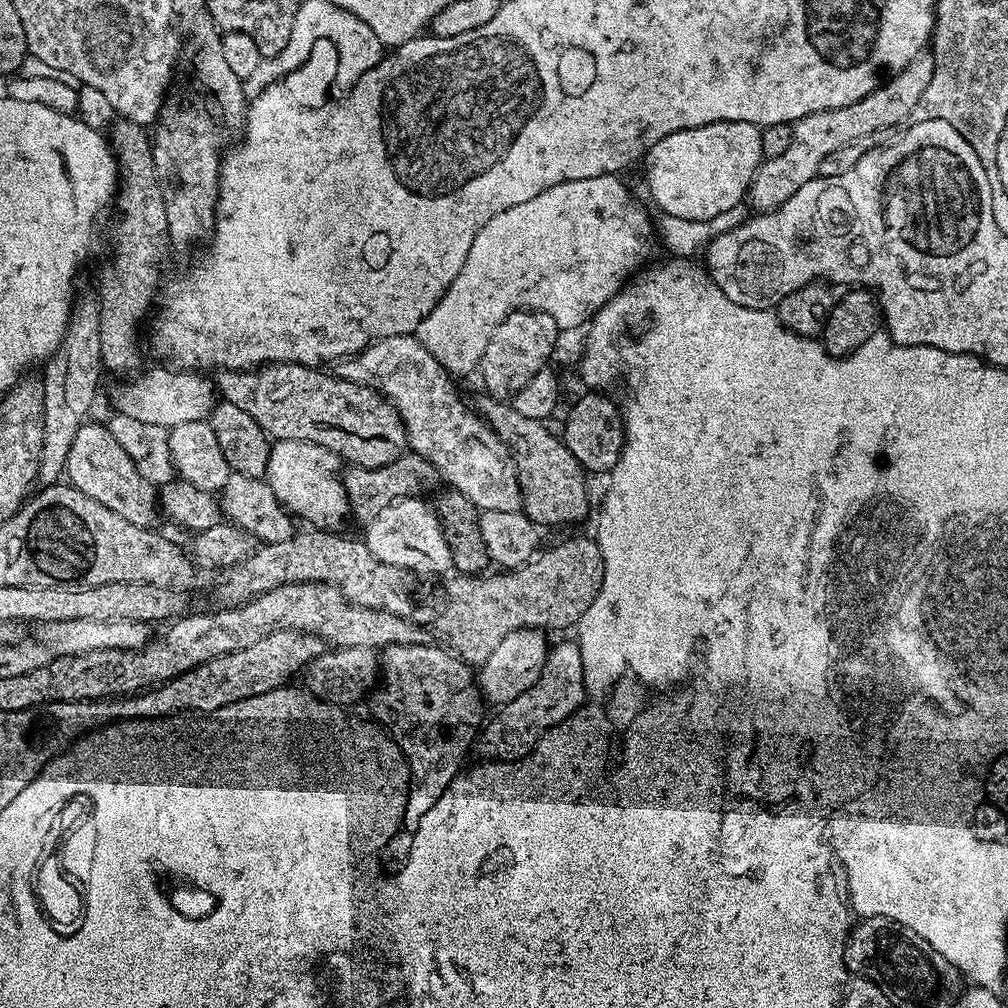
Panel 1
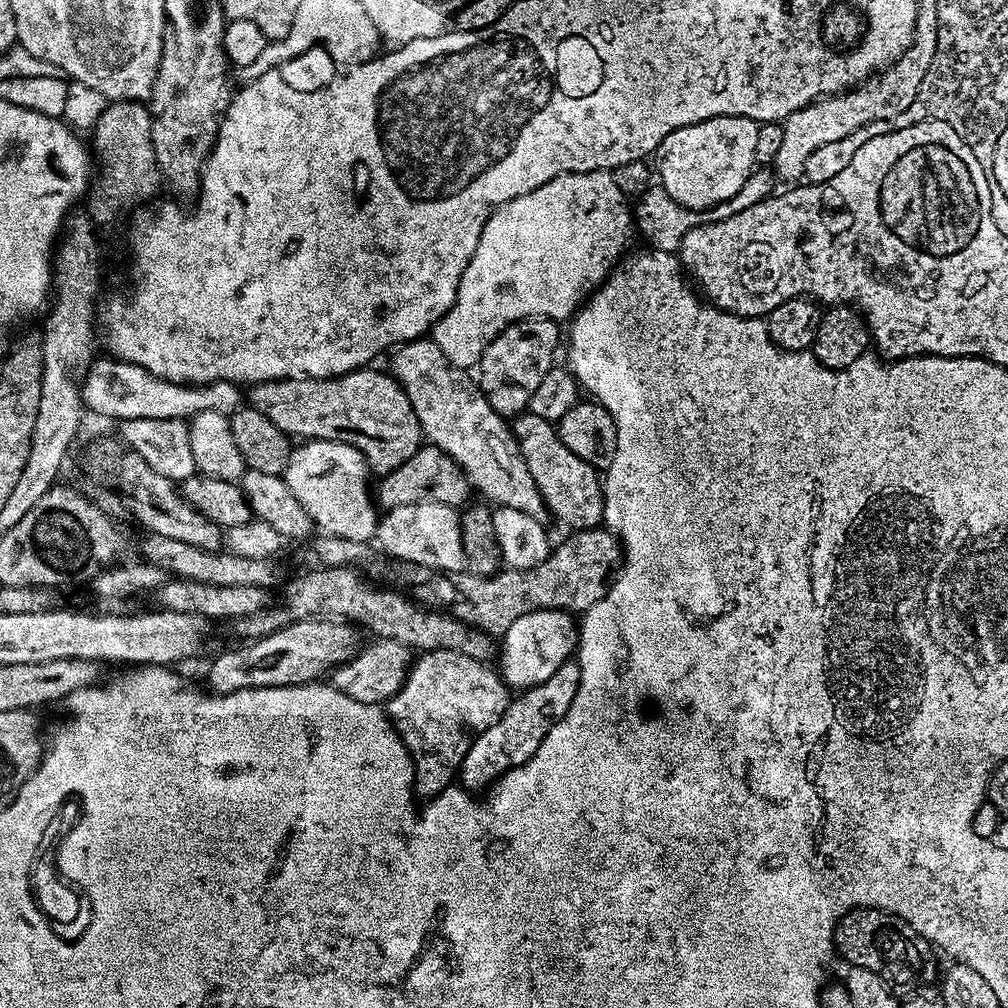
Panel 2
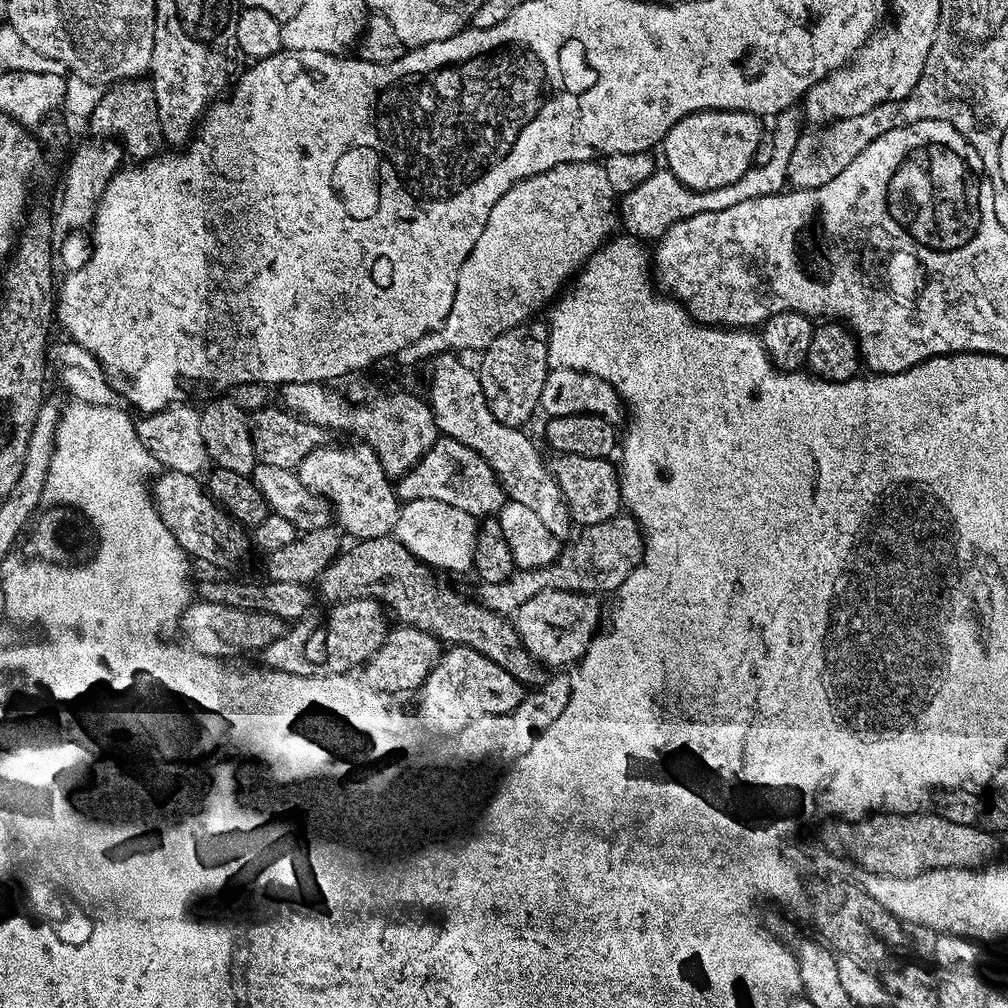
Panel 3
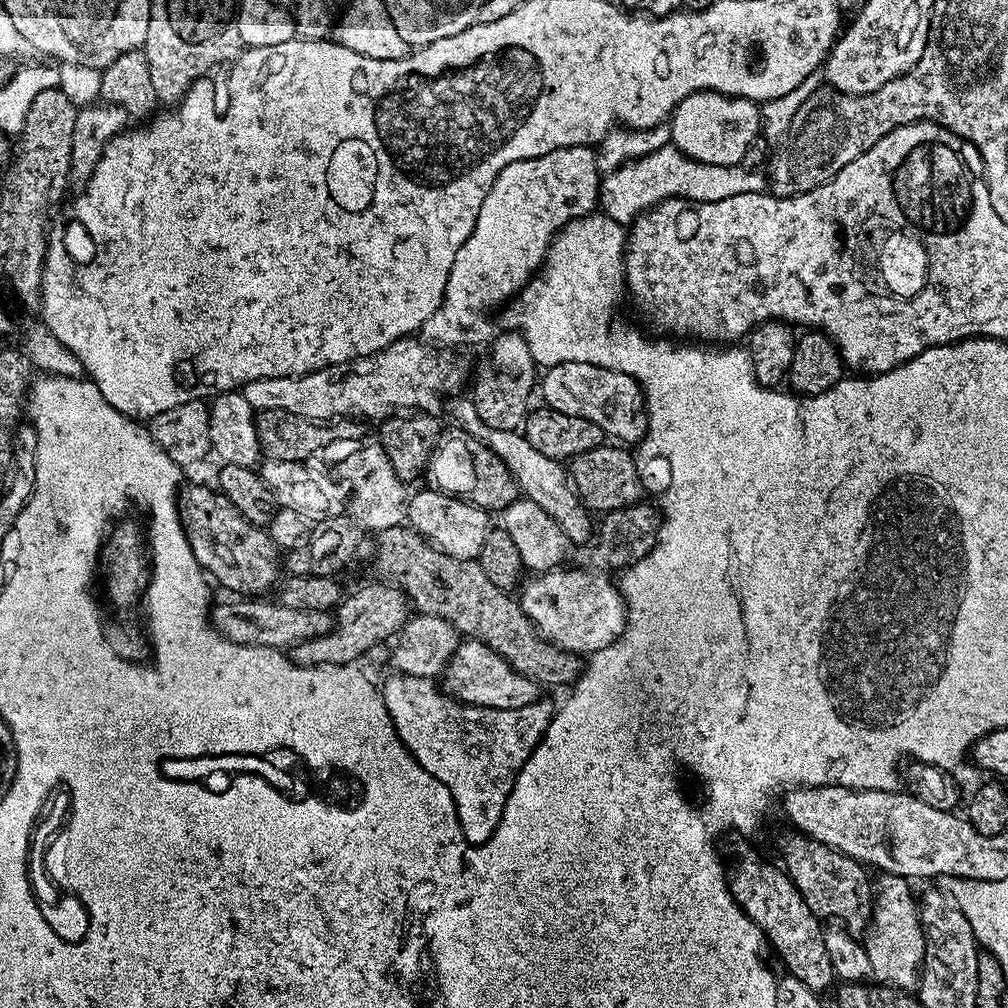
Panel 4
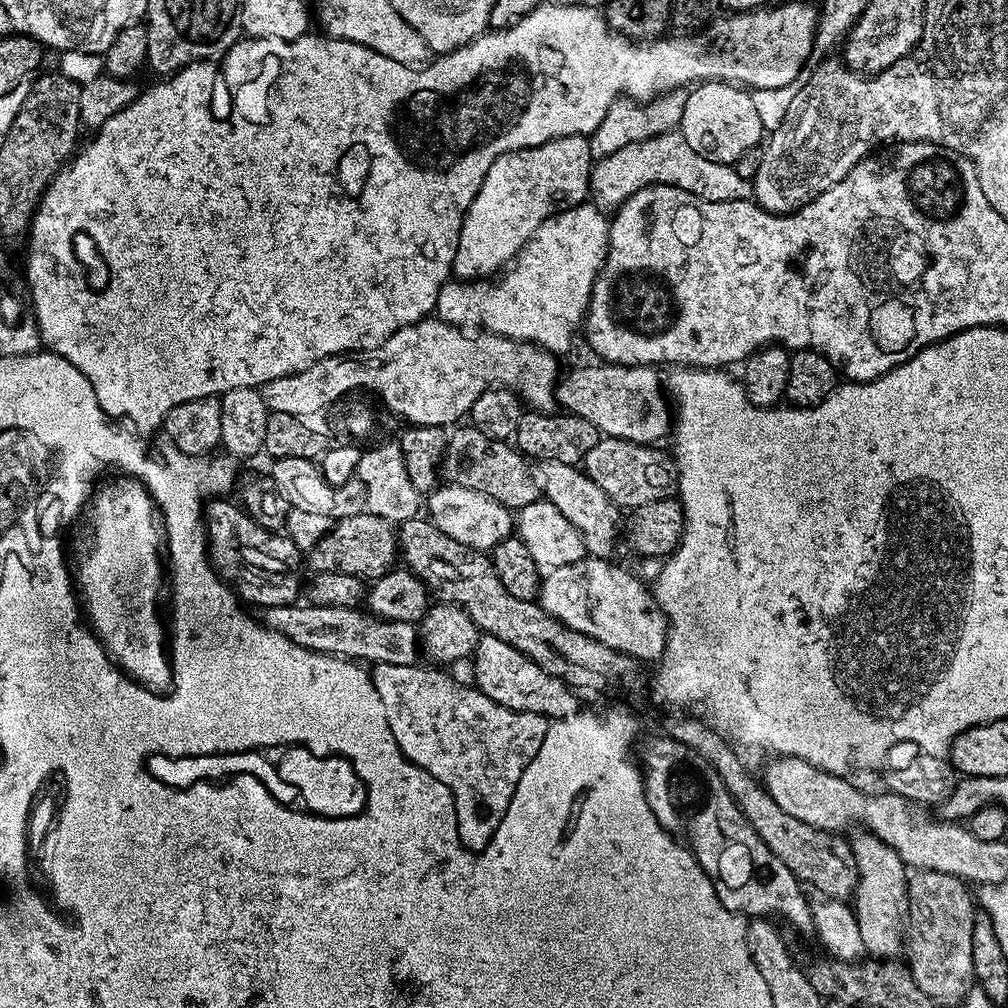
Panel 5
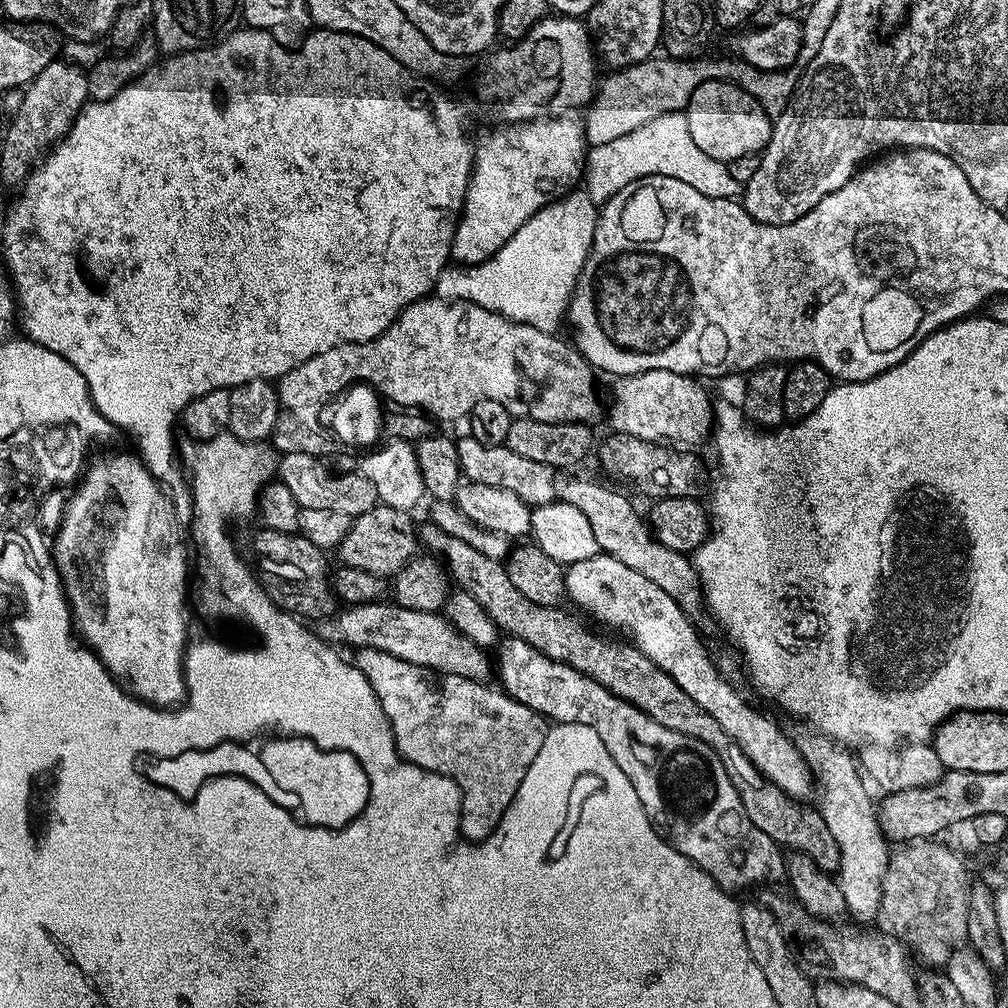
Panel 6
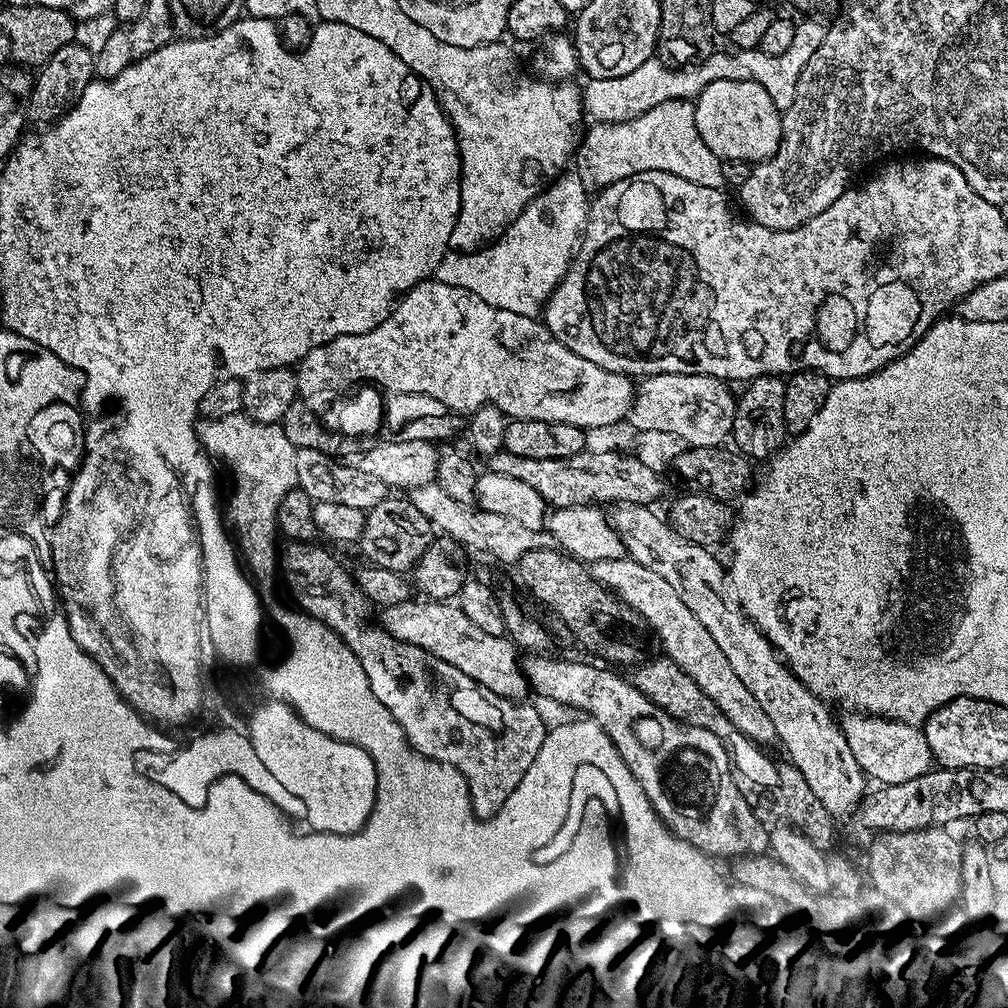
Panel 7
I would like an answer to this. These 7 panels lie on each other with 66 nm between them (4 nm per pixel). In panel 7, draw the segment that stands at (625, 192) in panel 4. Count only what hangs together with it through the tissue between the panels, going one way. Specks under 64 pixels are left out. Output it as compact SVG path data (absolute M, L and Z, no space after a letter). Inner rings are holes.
M667 100L632 120L617 124L593 123L591 127L585 136L583 133L574 153L575 175L589 189L599 190L646 170L678 174L678 178L698 182L698 186L725 187L722 161L702 142L696 125L696 105L691 100Z

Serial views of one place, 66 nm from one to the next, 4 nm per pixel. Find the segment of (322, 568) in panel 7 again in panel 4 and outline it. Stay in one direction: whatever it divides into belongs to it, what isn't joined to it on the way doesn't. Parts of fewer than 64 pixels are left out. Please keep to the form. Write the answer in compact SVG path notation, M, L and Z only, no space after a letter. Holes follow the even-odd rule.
M192 484L187 488L188 485L178 500L180 520L201 568L217 585L220 583L236 592L232 594L256 598L271 593L268 591L277 587L282 576L282 552L271 536L261 525L250 523L224 492L204 484ZM393 674L388 681L385 682L384 688L382 684L382 695L384 697L384 705L390 714L392 724L396 728L396 737L408 747L408 752L418 763L424 767L434 778L438 778L438 782L442 782L442 786L446 786L446 790L450 790L450 794L454 798L454 806L458 814L458 822L462 834L466 838L468 844L485 844L495 832L496 827L502 822L502 814L506 810L506 802L510 798L510 794L514 790L516 778L524 767L525 762L532 756L532 752L539 746L540 741L544 739L544 731L550 726L554 715L554 704L547 698L535 700L530 706L522 706L521 708L511 708L510 710L502 710L501 708L480 708L477 704L465 704L464 701L456 699L455 696L449 694L443 687L436 685L437 681L430 677L414 677L403 674Z

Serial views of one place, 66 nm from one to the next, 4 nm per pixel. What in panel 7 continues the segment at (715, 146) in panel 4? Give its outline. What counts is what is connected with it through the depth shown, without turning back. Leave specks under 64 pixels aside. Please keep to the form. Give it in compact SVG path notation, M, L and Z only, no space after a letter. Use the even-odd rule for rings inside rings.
M710 82L694 103L698 134L702 134L702 142L706 142L721 161L770 160L778 150L782 138L782 112L758 82Z

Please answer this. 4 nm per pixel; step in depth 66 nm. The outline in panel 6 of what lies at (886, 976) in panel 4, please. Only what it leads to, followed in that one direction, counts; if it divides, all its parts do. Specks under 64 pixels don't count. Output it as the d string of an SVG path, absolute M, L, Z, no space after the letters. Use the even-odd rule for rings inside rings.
M823 734L811 735L798 740L798 747L818 785L820 817L824 819L826 826L830 826L830 834L834 834L834 842L838 842L840 847L838 883L846 898L848 912L862 920L872 920L882 912L884 876L888 872L890 844L884 839L880 824L876 821L874 800L872 804L864 789L865 777L857 761L855 764L848 753L851 751L838 746L837 741Z

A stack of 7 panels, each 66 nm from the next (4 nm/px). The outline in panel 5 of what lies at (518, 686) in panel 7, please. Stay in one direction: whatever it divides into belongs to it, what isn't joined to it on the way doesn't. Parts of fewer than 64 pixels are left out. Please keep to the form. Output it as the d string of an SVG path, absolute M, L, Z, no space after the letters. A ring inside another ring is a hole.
M311 602L283 604L264 608L262 620L269 628L281 632L281 637L308 648L311 652L322 652L348 657L356 662L379 662L382 664L416 664L418 654L418 628L402 620L384 620L367 610L346 606L322 606Z

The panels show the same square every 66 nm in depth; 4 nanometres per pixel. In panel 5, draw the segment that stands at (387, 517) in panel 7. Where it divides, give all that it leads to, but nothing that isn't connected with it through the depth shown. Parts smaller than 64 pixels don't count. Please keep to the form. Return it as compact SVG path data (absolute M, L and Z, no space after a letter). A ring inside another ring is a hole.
M367 510L354 514L350 518L342 518L335 521L331 532L325 536L322 542L313 546L311 552L307 553L306 564L312 567L313 573L334 570L342 574L354 574L371 582L377 580L379 576L391 572L398 560L398 528L392 521L386 518L378 518L374 513Z

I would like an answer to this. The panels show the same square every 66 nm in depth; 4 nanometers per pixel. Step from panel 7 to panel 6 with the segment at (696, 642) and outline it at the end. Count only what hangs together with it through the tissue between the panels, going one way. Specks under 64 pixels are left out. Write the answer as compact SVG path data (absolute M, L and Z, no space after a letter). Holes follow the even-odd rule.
M607 554L574 562L564 568L564 590L567 599L589 612L596 620L621 628L628 632L627 639L646 654L662 670L666 670L698 702L714 722L726 730L728 738L735 742L748 756L750 763L768 783L778 786L787 796L797 802L807 801L814 792L814 777L804 761L804 755L790 737L764 712L759 712L750 701L720 673L718 665L712 661L702 637L691 624L689 613L678 606L662 586L650 582L646 574L630 570L626 562Z

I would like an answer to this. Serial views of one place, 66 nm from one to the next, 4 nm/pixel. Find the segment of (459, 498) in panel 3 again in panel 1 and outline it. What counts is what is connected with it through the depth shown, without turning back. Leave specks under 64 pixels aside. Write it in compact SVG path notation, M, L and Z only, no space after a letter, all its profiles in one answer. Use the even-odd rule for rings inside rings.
M411 450L400 455L394 462L387 463L386 466L362 468L353 465L347 470L341 480L346 490L350 516L364 528L396 500L425 495L424 492L434 489L437 484L439 487L442 478L428 459L422 458L417 452Z

